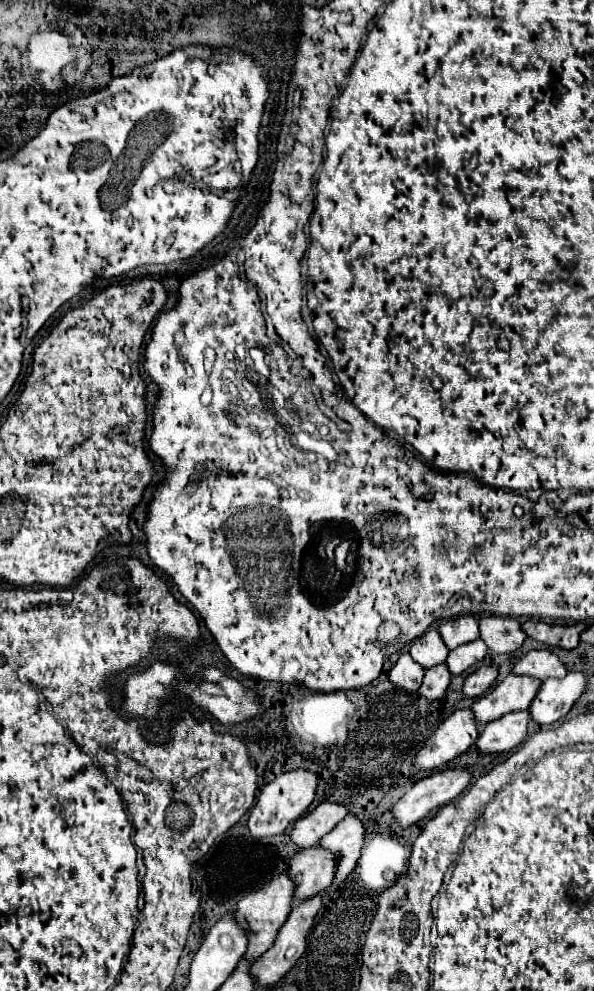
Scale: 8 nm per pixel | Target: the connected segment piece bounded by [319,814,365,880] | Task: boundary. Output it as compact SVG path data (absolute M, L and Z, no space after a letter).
M347 814L319 844L337 854L337 880L345 880L357 866L365 842L365 824L355 814Z

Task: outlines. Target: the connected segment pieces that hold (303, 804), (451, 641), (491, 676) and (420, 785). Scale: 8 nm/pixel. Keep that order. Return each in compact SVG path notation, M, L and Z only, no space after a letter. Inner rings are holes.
M303 768L297 770L289 770L283 772L281 776L277 776L273 782L269 782L261 794L257 804L251 808L249 814L249 830L253 838L267 838L267 836L277 836L281 832L285 832L285 828L295 822L297 818L301 818L305 814L305 810L311 806L313 798L315 798L315 790L317 790L317 778Z
M457 616L453 620L447 620L439 626L439 634L445 640L445 644L453 650L461 644L473 642L479 638L479 622L475 616Z
M481 666L481 668L477 668L473 674L469 674L465 678L463 692L469 698L483 696L495 684L495 678L497 678L497 668L495 666Z
M447 768L443 772L433 772L413 784L413 788L393 806L395 820L407 828L433 810L455 800L471 780L471 772L465 768Z

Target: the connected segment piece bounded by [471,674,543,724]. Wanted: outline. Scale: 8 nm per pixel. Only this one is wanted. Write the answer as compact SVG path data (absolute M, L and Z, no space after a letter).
M509 674L501 684L497 684L491 692L487 692L481 700L477 700L471 708L479 724L487 724L497 720L509 712L527 710L541 688L541 680L531 676Z

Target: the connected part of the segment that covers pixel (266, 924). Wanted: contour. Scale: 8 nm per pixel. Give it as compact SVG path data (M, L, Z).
M287 872L275 876L273 880L269 880L267 884L263 884L261 888L257 888L255 892L247 894L243 900L239 900L237 908L235 908L235 918L241 924L241 928L247 932L249 936L249 948L247 948L247 960L257 960L263 952L267 952L267 948L271 948L271 944L275 942L277 930L283 926L283 922L287 920L291 908L293 908L293 894L295 894L295 884L289 878Z

